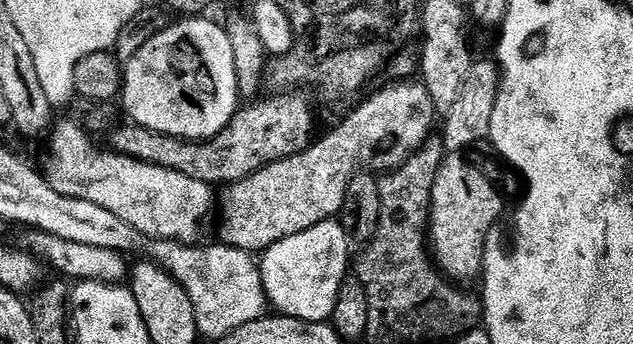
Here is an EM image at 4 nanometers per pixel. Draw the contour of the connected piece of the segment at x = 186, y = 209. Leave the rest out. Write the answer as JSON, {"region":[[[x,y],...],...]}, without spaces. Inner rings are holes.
{"region":[[[79,122],[60,123],[51,128],[48,139],[48,171],[46,178],[48,184],[55,191],[66,197],[74,197],[82,201],[94,201],[94,205],[102,205],[102,209],[108,209],[114,213],[114,217],[120,217],[134,229],[138,229],[143,235],[152,239],[170,239],[173,243],[195,244],[200,235],[200,226],[208,215],[208,210],[213,210],[213,188],[202,181],[194,181],[194,177],[186,177],[182,173],[172,171],[169,167],[159,167],[153,163],[144,163],[141,159],[131,159],[129,155],[113,153],[111,150],[99,151],[92,147],[89,132]]]}

